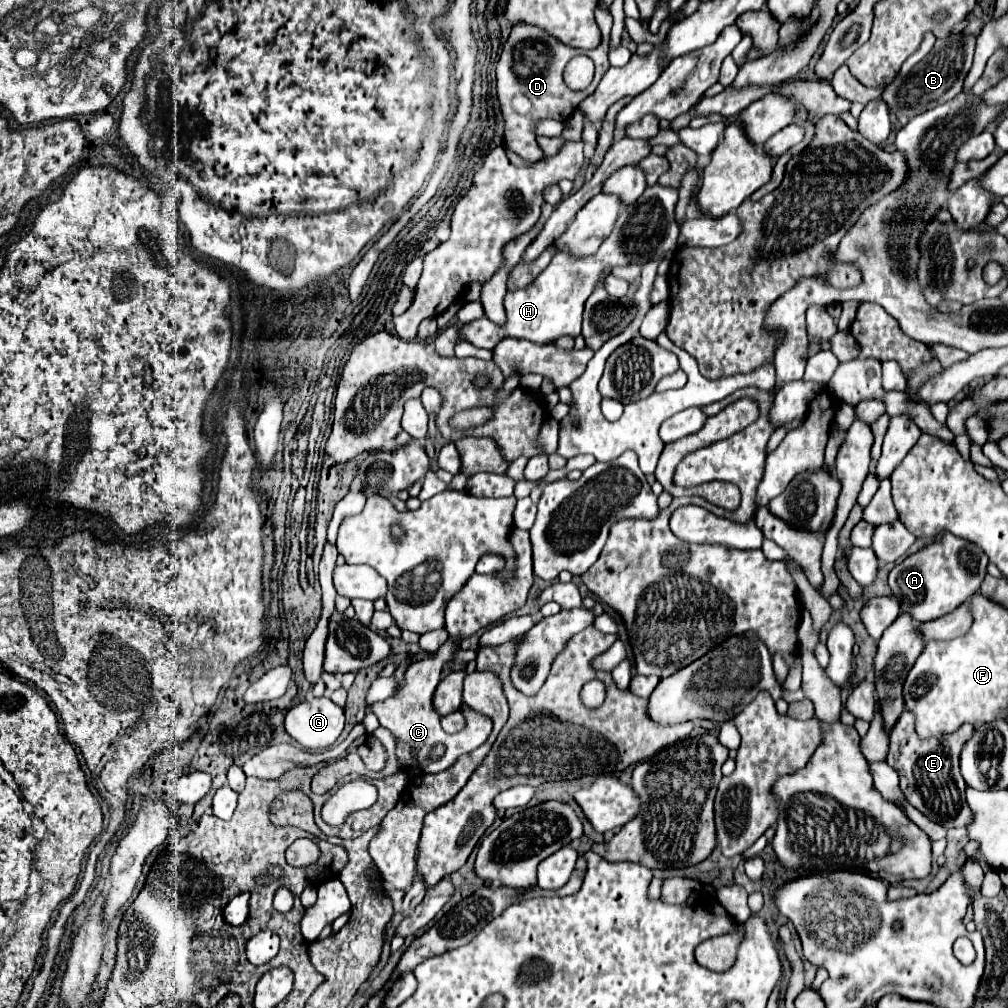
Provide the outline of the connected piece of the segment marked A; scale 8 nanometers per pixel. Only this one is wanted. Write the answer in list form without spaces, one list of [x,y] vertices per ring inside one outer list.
[[[945,532],[937,538],[937,544],[931,544],[897,564],[889,572],[889,588],[901,604],[901,612],[907,612],[917,622],[931,622],[959,608],[979,592],[987,562],[987,556],[975,544]]]

